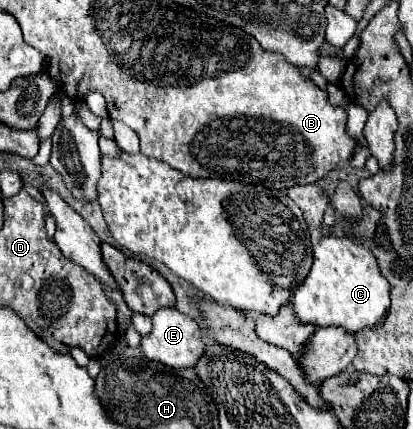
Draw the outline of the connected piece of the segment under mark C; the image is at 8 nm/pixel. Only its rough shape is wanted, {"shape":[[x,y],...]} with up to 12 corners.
{"shape":[[346,236],[314,246],[298,322],[350,334],[386,316],[390,284]]}

